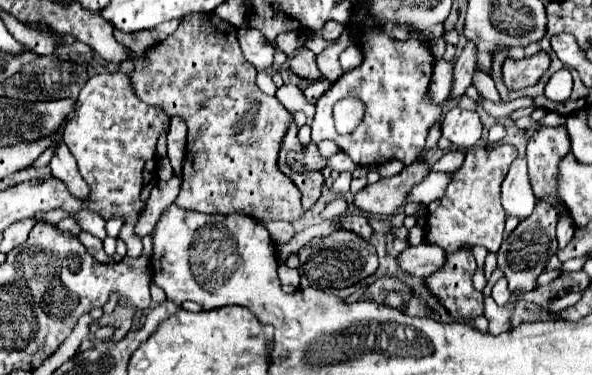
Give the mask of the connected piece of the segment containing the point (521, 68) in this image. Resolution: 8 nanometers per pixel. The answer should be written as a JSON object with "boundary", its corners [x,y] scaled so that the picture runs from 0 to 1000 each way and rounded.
{"boundary":[[[907,139],[897,155],[880,155],[880,160],[856,155],[850,165],[850,224],[860,240],[894,235],[904,219],[910,219],[910,208],[924,192],[927,171],[931,171],[931,160],[921,139]]]}

